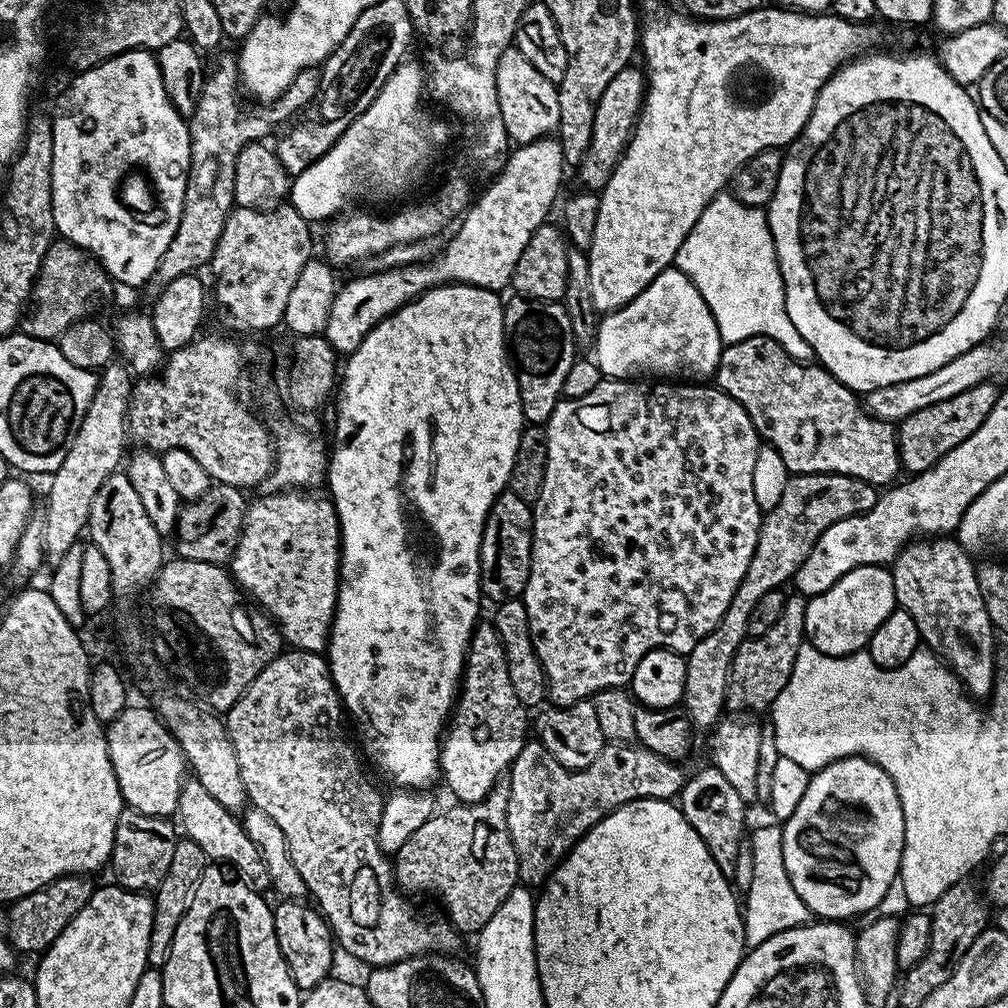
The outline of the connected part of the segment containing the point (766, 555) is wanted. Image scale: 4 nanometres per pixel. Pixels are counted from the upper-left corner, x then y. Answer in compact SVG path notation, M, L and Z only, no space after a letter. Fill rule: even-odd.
M833 472L789 475L782 498L760 521L754 558L750 558L750 566L746 566L746 574L738 590L734 590L734 598L730 598L726 614L722 614L718 626L714 626L714 630L710 630L710 634L706 634L706 638L702 638L698 646L694 646L694 650L686 653L686 686L682 704L690 713L697 729L711 729L721 719L720 711L725 711L728 676L732 673L738 646L748 636L748 623L754 605L765 594L770 594L770 590L783 589L784 583L787 580L789 583L795 577L798 566L806 562L806 554L814 550L814 542L822 538L827 528L834 526L834 522L842 522L842 518L868 512L876 505L877 495L877 489L873 485L853 476Z

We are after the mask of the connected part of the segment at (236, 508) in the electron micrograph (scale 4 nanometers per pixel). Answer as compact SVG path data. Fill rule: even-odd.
M213 483L206 494L199 496L197 500L185 503L180 510L180 517L176 520L174 540L177 540L175 555L181 560L193 560L194 562L210 562L211 564L227 565L232 555L236 553L236 547L240 541L240 535L244 532L244 517L248 514L249 501L244 500L245 493L232 485Z

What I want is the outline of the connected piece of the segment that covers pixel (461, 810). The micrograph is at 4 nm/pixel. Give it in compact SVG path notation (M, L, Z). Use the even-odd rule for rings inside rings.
M502 778L482 802L456 802L445 812L437 811L394 853L395 883L405 893L429 892L437 896L444 903L448 919L462 934L480 933L494 918L494 910L506 902L510 890L518 886L518 854L506 822L509 802L510 786Z

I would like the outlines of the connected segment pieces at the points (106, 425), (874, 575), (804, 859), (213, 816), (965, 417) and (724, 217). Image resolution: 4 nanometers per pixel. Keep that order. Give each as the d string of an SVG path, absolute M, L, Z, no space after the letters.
M113 362L108 365L99 373L99 380L97 382L97 388L94 390L93 400L90 402L89 409L86 410L85 417L82 418L81 425L78 426L78 430L74 434L74 442L70 442L70 450L66 450L66 458L62 458L62 466L58 466L56 472L51 473L50 479L52 480L48 484L48 505L44 508L44 517L42 517L42 523L44 525L44 554L49 565L56 565L62 558L62 554L66 554L66 550L70 550L70 546L74 546L85 535L88 527L88 519L90 518L90 505L94 503L94 497L98 494L98 489L102 487L102 482L106 482L106 478L110 478L121 467L122 461L125 459L124 454L124 440L126 444L126 437L128 436L128 400L132 396L133 381L130 379L130 373L123 363Z
M883 564L858 566L850 570L850 574L838 578L830 590L808 600L804 635L807 643L813 644L822 654L850 656L867 649L872 632L878 630L897 607L891 571Z
M847 756L830 762L824 768L811 773L808 777L806 794L802 798L802 802L798 802L798 810L794 810L794 814L790 814L790 818L783 821L782 828L784 828L784 833L779 839L782 842L782 858L786 862L786 874L794 886L798 898L802 898L802 902L806 902L809 913L813 917L823 918L828 922L844 922L849 919L847 916L860 916L863 912L878 907L883 902L884 895L891 890L892 884L894 888L897 883L900 874L900 859L904 853L902 802L898 798L898 790L890 778L890 774L886 774L886 770L882 770L882 766L878 766L873 760L867 760L864 756Z
M194 778L185 779L183 786L178 794L178 806L175 815L180 816L178 819L179 827L182 829L183 835L189 840L198 842L198 846L202 846L204 853L208 855L209 861L219 862L225 866L231 866L236 875L257 890L264 890L269 887L268 867L260 853L260 847L244 833L244 825L233 813L227 812L222 806L218 806L218 802L214 802L213 796L202 787L202 782L198 782Z
M995 383L979 384L962 394L954 394L954 398L946 398L946 402L934 402L934 406L926 406L926 410L918 410L918 414L910 414L899 421L896 441L900 447L901 467L910 474L916 475L932 468L954 446L966 442L982 422L986 422L986 414L994 410L994 402L1000 397L1001 389Z
M731 194L715 196L702 210L702 218L694 222L694 230L682 242L674 264L689 276L710 306L725 345L765 336L795 360L813 359L812 347L794 330L794 322L786 314L784 283L764 208L746 206Z

